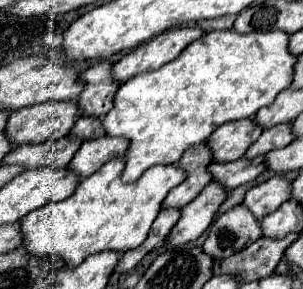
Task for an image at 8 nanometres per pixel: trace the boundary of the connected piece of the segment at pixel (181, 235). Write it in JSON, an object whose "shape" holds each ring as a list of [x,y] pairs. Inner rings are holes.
{"shape":[[[212,181],[210,185],[206,185],[194,201],[182,207],[180,221],[172,229],[168,243],[172,247],[178,247],[188,241],[196,241],[208,229],[218,207],[226,201],[226,197],[228,197],[228,191],[218,181]]]}

